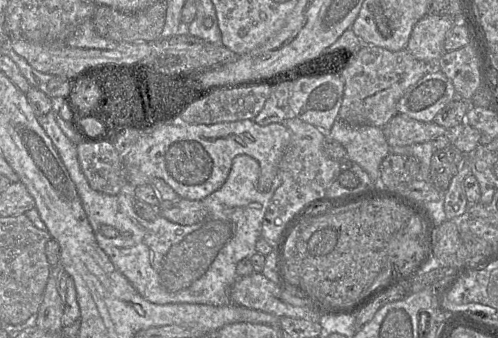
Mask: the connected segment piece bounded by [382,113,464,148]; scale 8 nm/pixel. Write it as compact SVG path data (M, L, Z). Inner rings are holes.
M398 113L382 129L388 145L391 148L400 148L430 142L433 138L443 135L449 138L450 144L453 144L462 133L463 128L463 124L445 128L434 122L421 122Z

